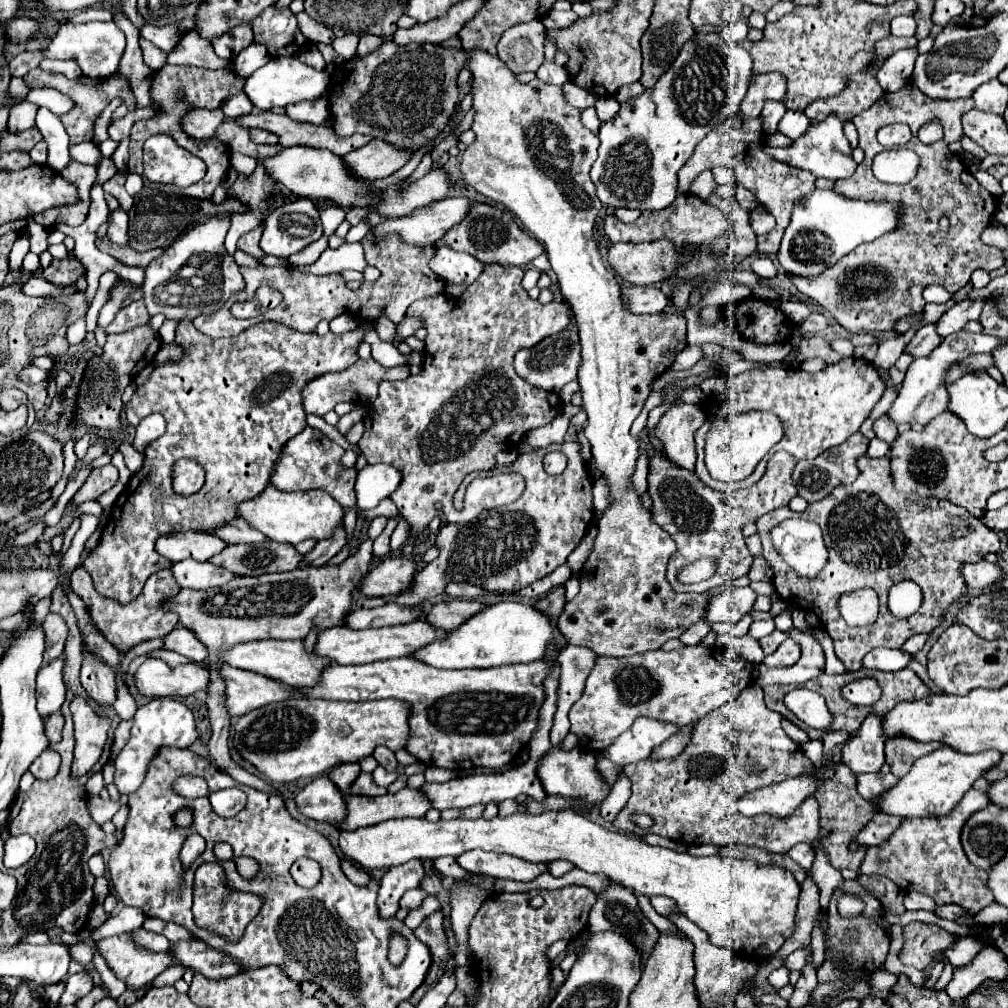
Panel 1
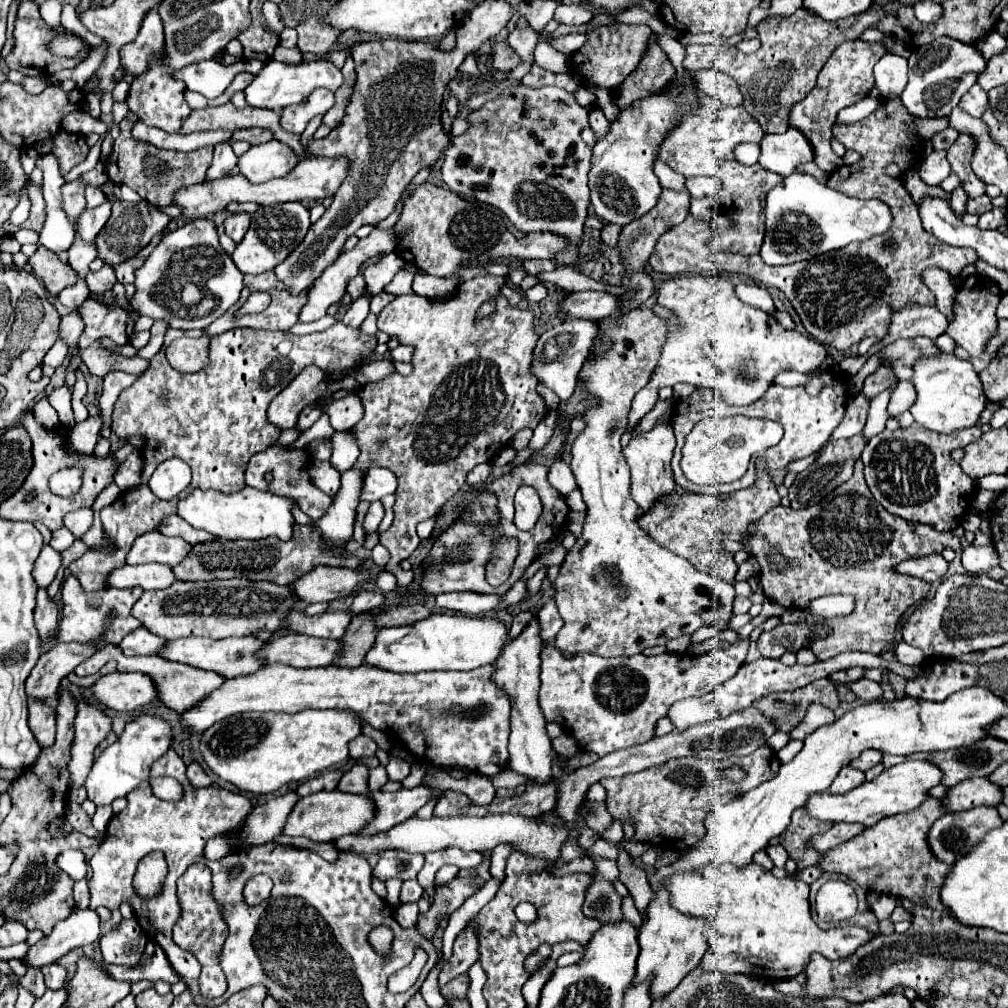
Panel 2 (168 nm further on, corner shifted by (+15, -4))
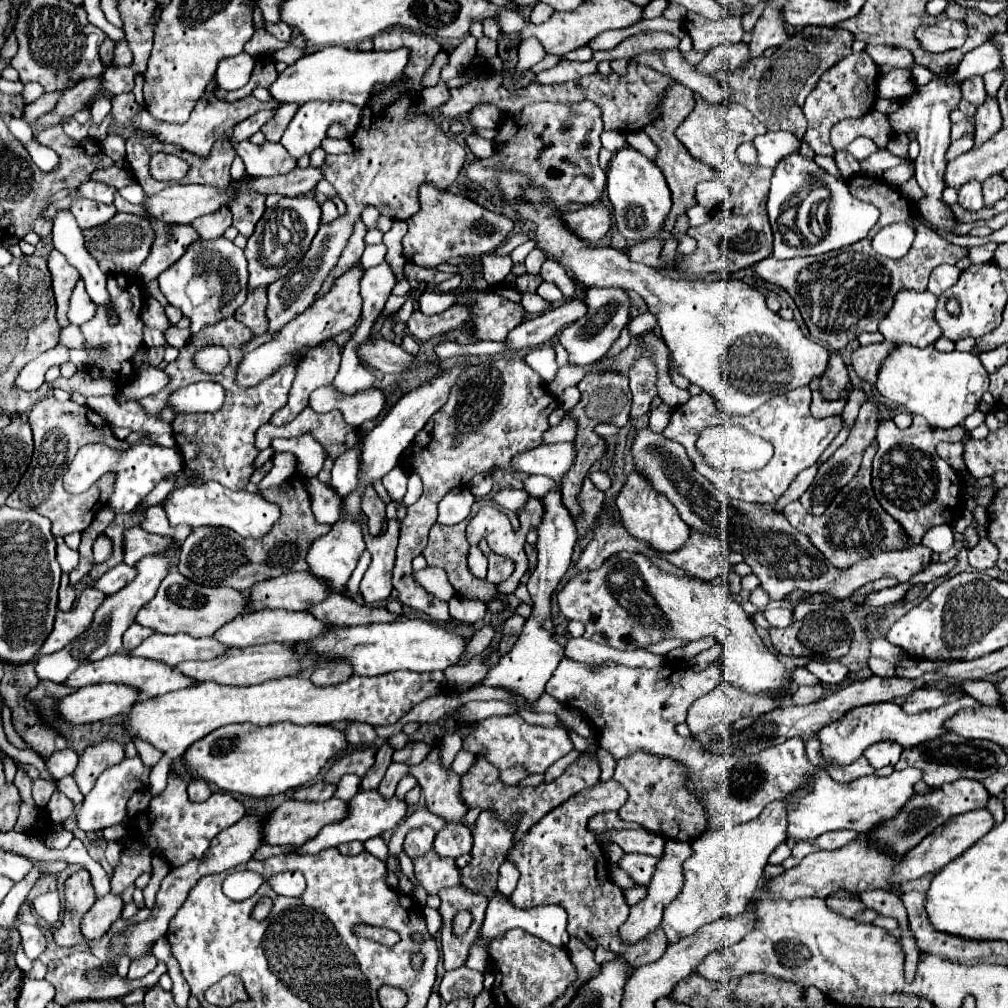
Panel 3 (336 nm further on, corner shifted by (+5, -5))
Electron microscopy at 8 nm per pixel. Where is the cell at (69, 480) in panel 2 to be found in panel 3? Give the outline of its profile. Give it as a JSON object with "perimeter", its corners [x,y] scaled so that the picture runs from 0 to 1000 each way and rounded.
{"perimeter":[[[136,439],[132,443],[128,443],[126,447],[116,447],[110,445],[106,441],[84,441],[78,445],[78,449],[74,451],[74,455],[70,457],[66,469],[64,469],[64,485],[68,489],[82,489],[86,487],[98,473],[102,473],[104,469],[112,469],[114,477],[112,477],[112,489],[108,495],[106,502],[112,506],[114,510],[130,509],[134,507],[134,503],[142,497],[142,493],[164,473],[168,471],[176,471],[178,467],[182,467],[182,453],[176,447],[176,443],[160,443],[160,441],[148,441],[148,439]]]}

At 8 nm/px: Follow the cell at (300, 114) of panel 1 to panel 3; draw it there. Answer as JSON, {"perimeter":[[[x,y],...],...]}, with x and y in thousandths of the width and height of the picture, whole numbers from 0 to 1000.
{"perimeter":[[[309,100],[309,102],[303,102],[297,106],[297,110],[293,112],[291,120],[285,124],[281,136],[279,136],[279,144],[287,150],[287,154],[291,158],[297,158],[301,154],[307,154],[311,148],[318,146],[318,140],[324,136],[324,128],[330,124],[330,122],[336,122],[338,126],[342,126],[344,130],[344,138],[350,136],[352,128],[356,126],[356,120],[358,120],[358,108],[348,104],[348,102],[332,102],[332,100]]]}

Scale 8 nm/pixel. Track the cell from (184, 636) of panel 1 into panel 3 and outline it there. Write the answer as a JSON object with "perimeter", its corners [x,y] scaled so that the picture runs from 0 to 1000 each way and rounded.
{"perimeter":[[[130,618],[128,624],[122,628],[122,646],[130,646],[134,644],[142,634],[146,634],[146,630],[150,630],[152,626],[146,622],[140,622],[138,618]]]}

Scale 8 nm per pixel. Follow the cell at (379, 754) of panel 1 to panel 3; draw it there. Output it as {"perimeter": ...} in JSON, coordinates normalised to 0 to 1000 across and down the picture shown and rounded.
{"perimeter":[[[346,715],[344,723],[340,727],[342,727],[344,735],[348,739],[354,739],[354,741],[356,741],[356,737],[374,737],[374,727],[372,727],[372,723],[366,717]]]}

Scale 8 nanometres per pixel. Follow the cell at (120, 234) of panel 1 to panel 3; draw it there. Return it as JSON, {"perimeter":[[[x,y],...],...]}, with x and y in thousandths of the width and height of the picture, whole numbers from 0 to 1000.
{"perimeter":[[[76,189],[68,191],[70,203],[68,209],[72,211],[72,215],[76,217],[76,223],[80,227],[88,227],[88,225],[96,225],[106,221],[112,213],[114,213],[114,203],[102,203],[98,199],[90,199],[80,195]]]}

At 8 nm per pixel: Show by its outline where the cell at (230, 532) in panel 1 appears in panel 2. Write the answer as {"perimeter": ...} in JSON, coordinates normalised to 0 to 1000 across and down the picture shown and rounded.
{"perimeter":[[[168,512],[168,514],[162,518],[160,528],[164,528],[166,532],[180,532],[182,536],[186,536],[186,538],[189,538],[189,540],[201,540],[201,538],[213,536],[213,532],[205,530],[203,526],[195,526],[195,524],[191,524],[188,518],[182,518],[180,512]]]}

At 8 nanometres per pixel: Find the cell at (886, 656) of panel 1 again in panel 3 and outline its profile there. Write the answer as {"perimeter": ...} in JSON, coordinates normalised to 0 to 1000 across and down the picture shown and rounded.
{"perimeter":[[[805,656],[799,660],[799,664],[811,670],[816,680],[832,680],[840,674],[840,668],[842,668],[842,664],[832,656],[818,656],[818,658]]]}

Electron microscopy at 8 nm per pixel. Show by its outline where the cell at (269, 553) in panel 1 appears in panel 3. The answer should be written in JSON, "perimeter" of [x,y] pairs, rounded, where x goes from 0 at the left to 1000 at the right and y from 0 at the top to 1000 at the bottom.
{"perimeter":[[[293,467],[283,479],[259,487],[259,493],[279,505],[279,513],[267,529],[257,535],[241,535],[233,527],[225,527],[225,523],[193,523],[180,541],[178,568],[195,580],[245,586],[245,582],[249,582],[249,578],[257,578],[257,574],[271,574],[285,566],[305,566],[303,549],[314,533],[326,529],[326,521],[320,521],[311,513],[303,473]]]}

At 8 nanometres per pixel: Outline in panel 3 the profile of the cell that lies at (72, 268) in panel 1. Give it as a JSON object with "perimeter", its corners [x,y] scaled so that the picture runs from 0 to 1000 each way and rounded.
{"perimeter":[[[57,247],[49,251],[47,259],[49,259],[49,269],[53,273],[53,291],[57,299],[57,320],[61,324],[66,324],[68,322],[68,316],[66,316],[68,295],[74,287],[74,281],[78,279],[78,269],[74,269],[74,265],[70,265],[64,253],[59,251]]]}

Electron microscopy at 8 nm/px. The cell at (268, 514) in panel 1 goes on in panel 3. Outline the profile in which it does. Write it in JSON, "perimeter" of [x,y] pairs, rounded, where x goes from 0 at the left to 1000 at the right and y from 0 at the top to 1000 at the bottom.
{"perimeter":[[[207,477],[199,483],[172,485],[160,501],[162,501],[170,521],[184,519],[188,523],[199,523],[199,521],[229,523],[231,527],[235,527],[241,533],[263,531],[271,523],[271,519],[277,515],[277,503],[273,503],[271,499],[265,499],[257,489],[229,487],[213,477]]]}

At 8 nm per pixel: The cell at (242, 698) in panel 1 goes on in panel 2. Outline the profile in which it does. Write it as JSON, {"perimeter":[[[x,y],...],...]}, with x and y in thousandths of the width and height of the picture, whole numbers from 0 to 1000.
{"perimeter":[[[106,639],[106,641],[100,641],[88,655],[80,657],[76,663],[74,663],[74,669],[76,671],[86,671],[86,669],[94,669],[102,659],[106,659],[108,655],[114,655],[116,657],[116,665],[118,667],[142,667],[142,669],[148,669],[154,677],[156,677],[156,683],[158,683],[158,692],[164,700],[176,704],[176,706],[186,706],[189,702],[193,702],[197,696],[201,696],[203,692],[209,690],[211,685],[215,685],[215,681],[219,683],[219,679],[223,677],[223,671],[215,669],[215,667],[207,667],[207,665],[199,665],[199,663],[191,663],[191,661],[184,661],[184,659],[176,659],[176,657],[168,657],[160,651],[152,651],[152,653],[140,653],[140,651],[124,651],[120,647],[118,641],[112,641],[112,639]]]}

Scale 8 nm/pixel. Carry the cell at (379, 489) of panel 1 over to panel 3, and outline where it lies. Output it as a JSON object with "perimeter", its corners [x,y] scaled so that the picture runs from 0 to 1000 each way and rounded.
{"perimeter":[[[398,463],[388,465],[380,473],[380,481],[382,481],[382,485],[384,485],[384,489],[386,489],[386,493],[390,497],[398,497],[402,493],[402,489],[404,489],[404,473],[406,473],[404,467],[400,467]]]}

